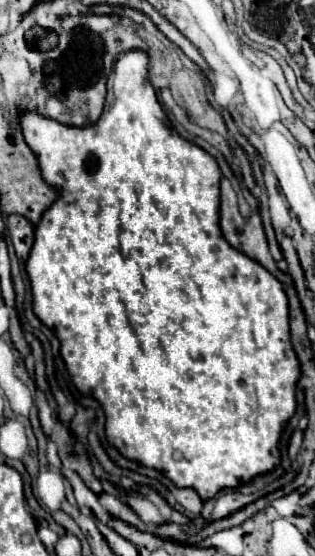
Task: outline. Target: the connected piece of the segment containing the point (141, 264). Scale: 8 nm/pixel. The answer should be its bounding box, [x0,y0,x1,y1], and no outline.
[21,53,299,501]

